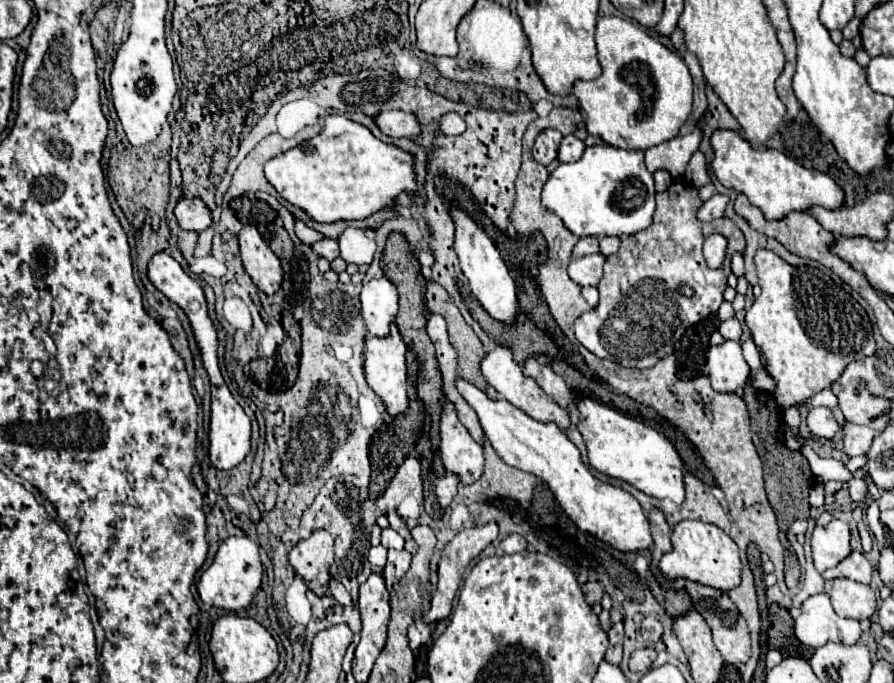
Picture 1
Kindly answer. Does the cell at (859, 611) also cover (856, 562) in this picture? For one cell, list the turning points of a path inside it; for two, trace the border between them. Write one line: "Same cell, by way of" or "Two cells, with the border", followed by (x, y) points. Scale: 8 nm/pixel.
Two cells, with the border (831, 579), (836, 579), (837, 577), (846, 577), (847, 579), (858, 581), (859, 583), (871, 585)

